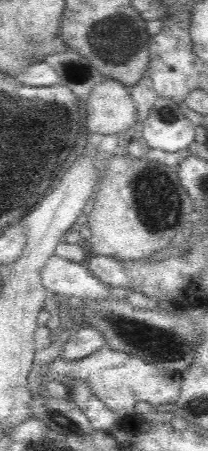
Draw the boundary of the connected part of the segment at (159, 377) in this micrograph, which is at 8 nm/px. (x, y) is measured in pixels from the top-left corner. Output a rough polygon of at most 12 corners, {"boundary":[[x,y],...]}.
{"boundary":[[107,344],[59,356],[44,380],[86,380],[121,422],[137,401],[173,405],[181,372]]}

